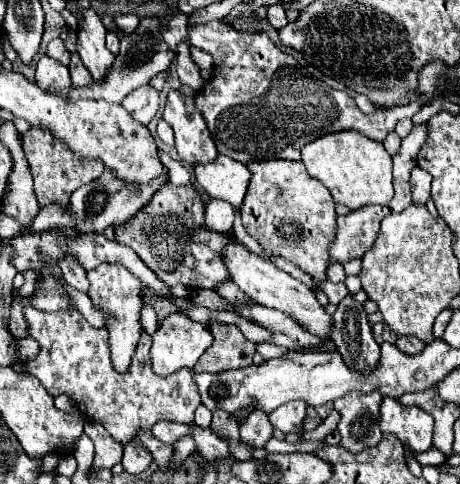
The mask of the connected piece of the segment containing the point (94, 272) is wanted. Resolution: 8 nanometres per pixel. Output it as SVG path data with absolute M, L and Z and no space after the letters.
M102 263L100 267L96 269L90 269L88 271L88 281L90 281L90 299L94 301L94 305L108 313L108 321L106 321L106 329L110 331L110 349L112 349L112 365L116 371L126 371L128 365L130 365L130 359L134 355L134 349L138 345L138 339L140 339L140 333L142 333L142 327L140 327L140 309L144 307L142 305L142 299L140 299L140 281L130 273L126 271L122 265L110 265L110 263Z

